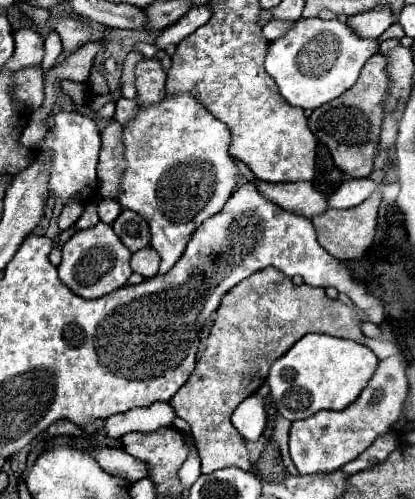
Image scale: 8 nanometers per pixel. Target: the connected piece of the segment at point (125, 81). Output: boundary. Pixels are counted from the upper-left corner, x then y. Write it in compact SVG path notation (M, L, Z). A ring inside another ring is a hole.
M132 51L128 53L124 65L122 65L122 77L120 77L120 89L122 89L122 95L128 97L128 99L134 99L136 97L136 87L134 87L134 67L136 63L140 61L140 53Z

